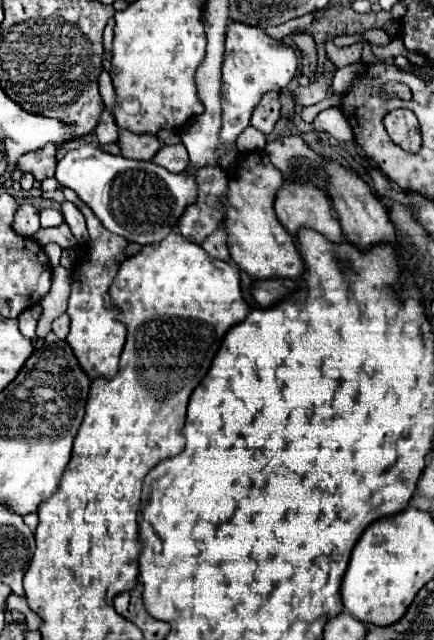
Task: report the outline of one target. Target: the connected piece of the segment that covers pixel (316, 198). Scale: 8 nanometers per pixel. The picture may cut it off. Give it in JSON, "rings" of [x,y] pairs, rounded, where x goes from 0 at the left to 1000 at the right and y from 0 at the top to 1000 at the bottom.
{"rings":[[[657,286],[647,292],[647,298],[638,302],[634,308],[634,333],[638,333],[638,342],[647,345],[647,352],[675,367],[684,370],[689,358],[707,355],[707,358],[726,358],[730,364],[740,364],[749,373],[758,373],[763,380],[781,383],[795,377],[790,370],[790,361],[786,361],[786,352],[781,352],[781,339],[758,314],[758,308],[730,295],[730,292],[717,292],[717,289],[675,289],[675,286]]]}

